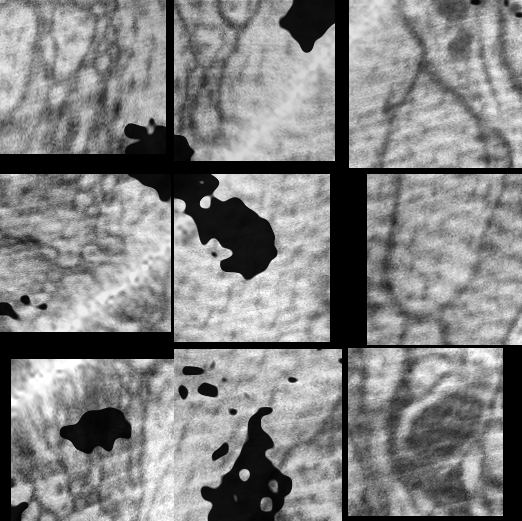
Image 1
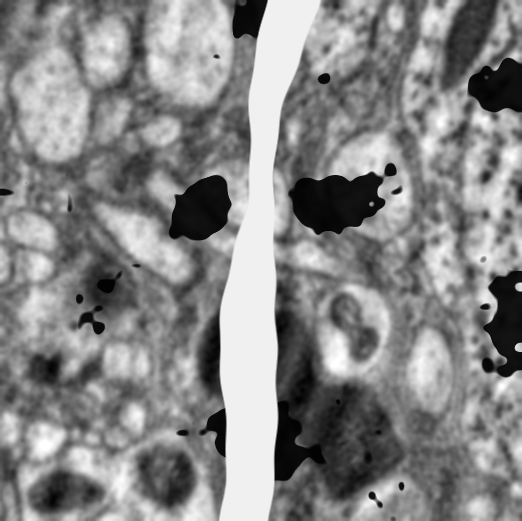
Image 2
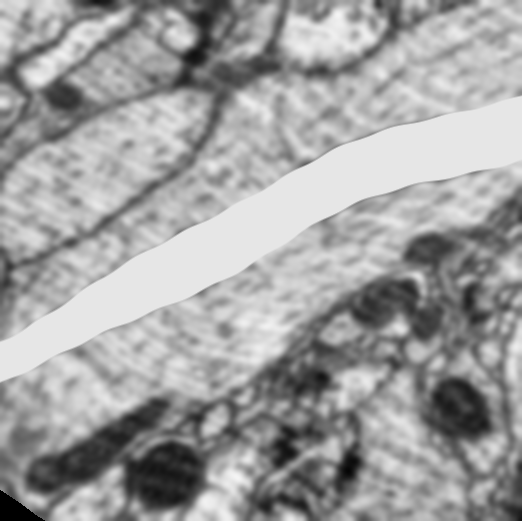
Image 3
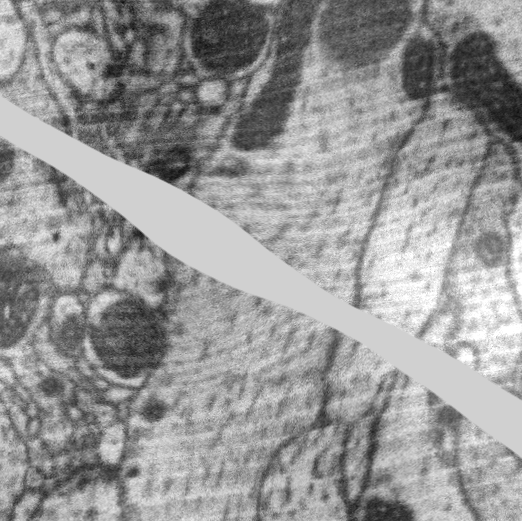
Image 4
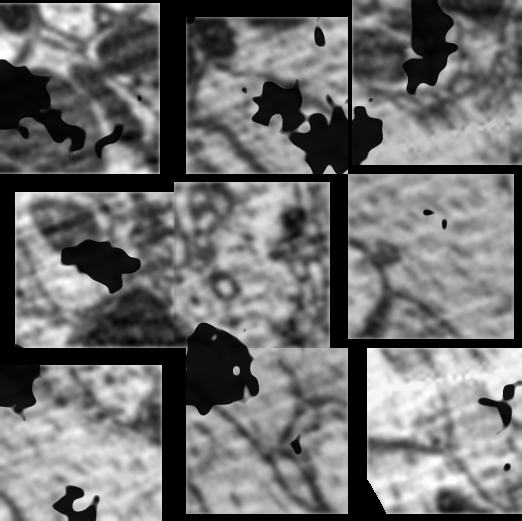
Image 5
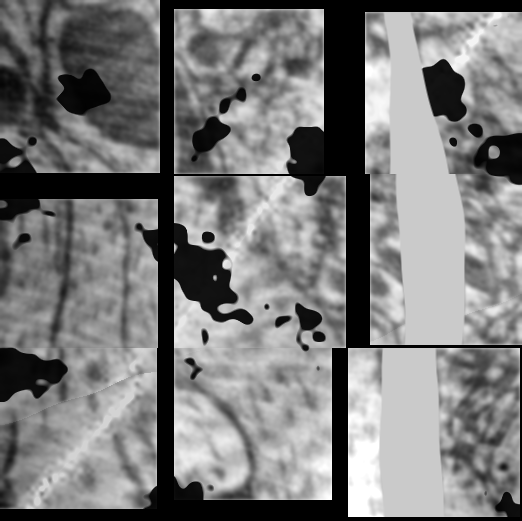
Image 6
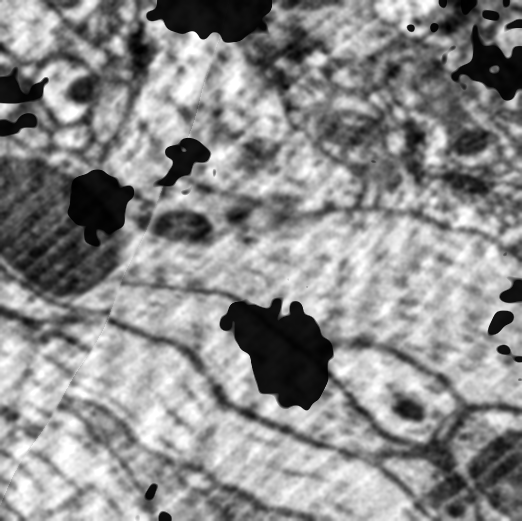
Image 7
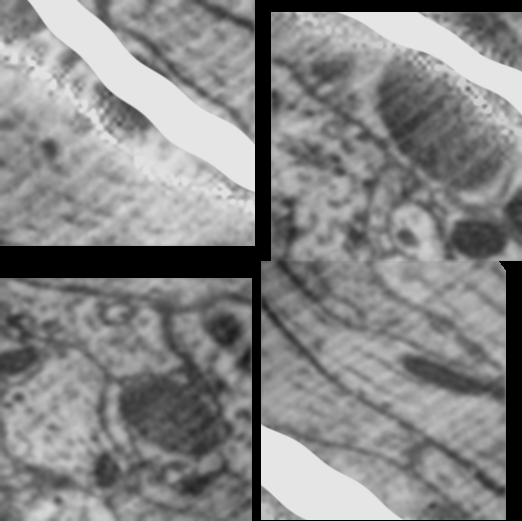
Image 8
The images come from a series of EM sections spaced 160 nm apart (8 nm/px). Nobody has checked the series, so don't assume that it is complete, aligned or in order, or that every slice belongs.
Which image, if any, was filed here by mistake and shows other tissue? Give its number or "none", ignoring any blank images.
2

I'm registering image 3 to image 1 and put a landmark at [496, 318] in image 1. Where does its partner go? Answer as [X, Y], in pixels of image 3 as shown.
[124, 67]

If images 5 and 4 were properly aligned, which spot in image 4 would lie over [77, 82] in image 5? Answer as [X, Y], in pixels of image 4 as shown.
[301, 22]

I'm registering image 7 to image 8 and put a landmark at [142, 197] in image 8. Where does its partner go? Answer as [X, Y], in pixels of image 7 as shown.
[382, 310]

